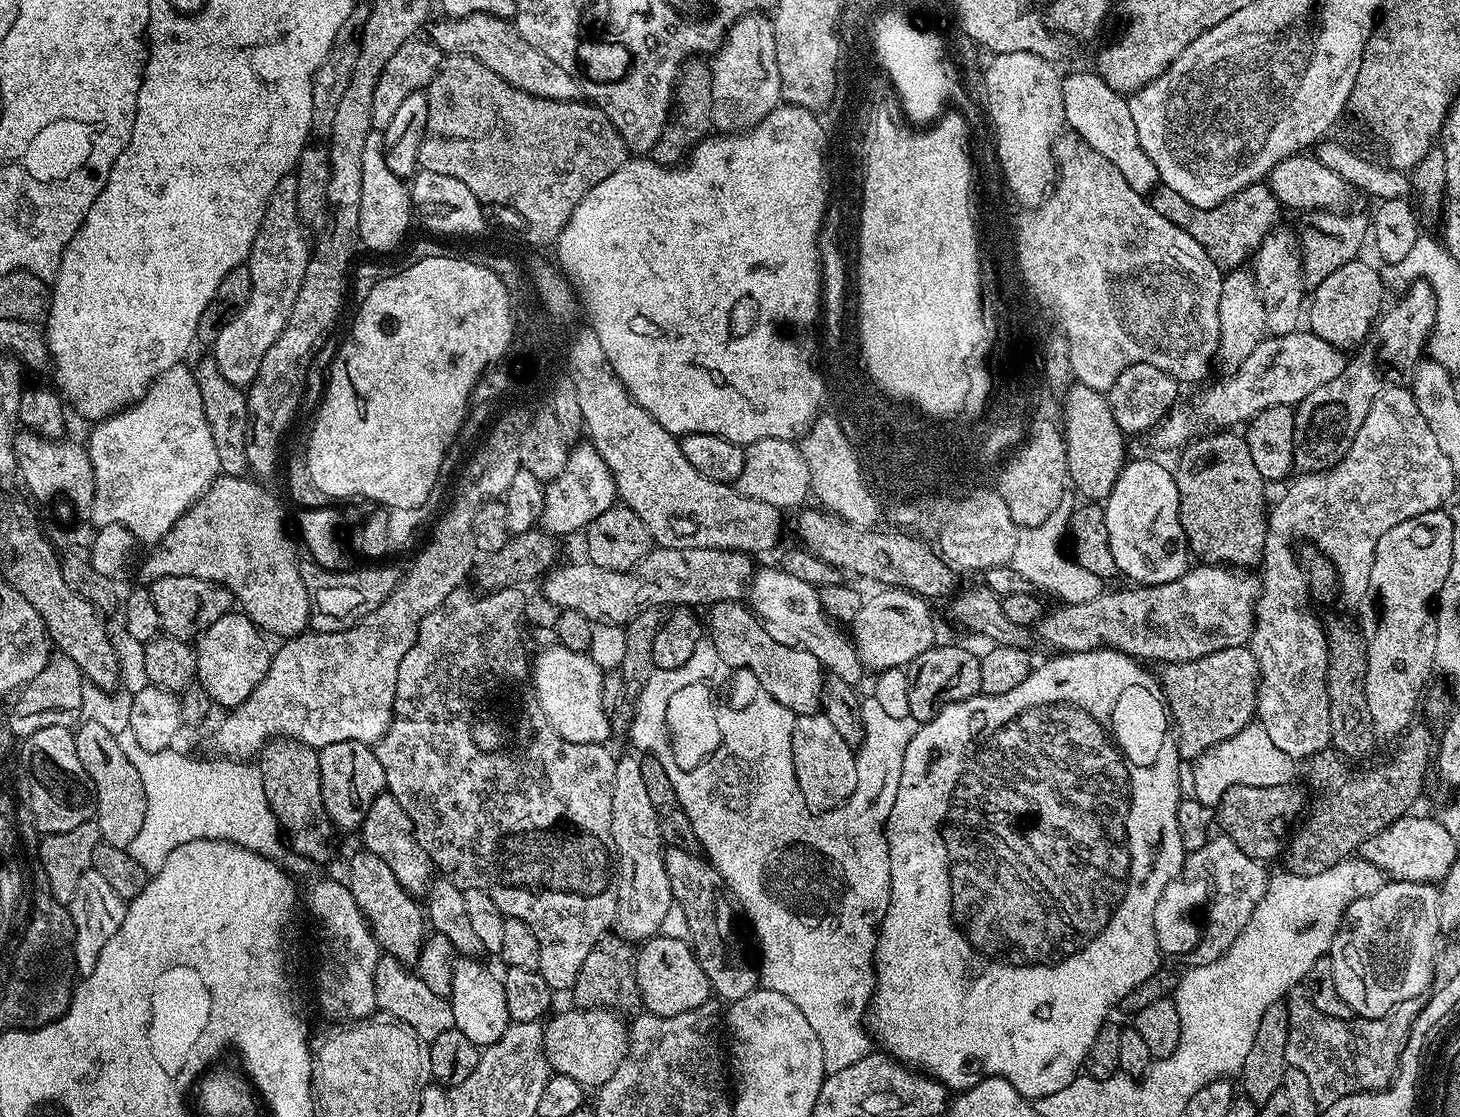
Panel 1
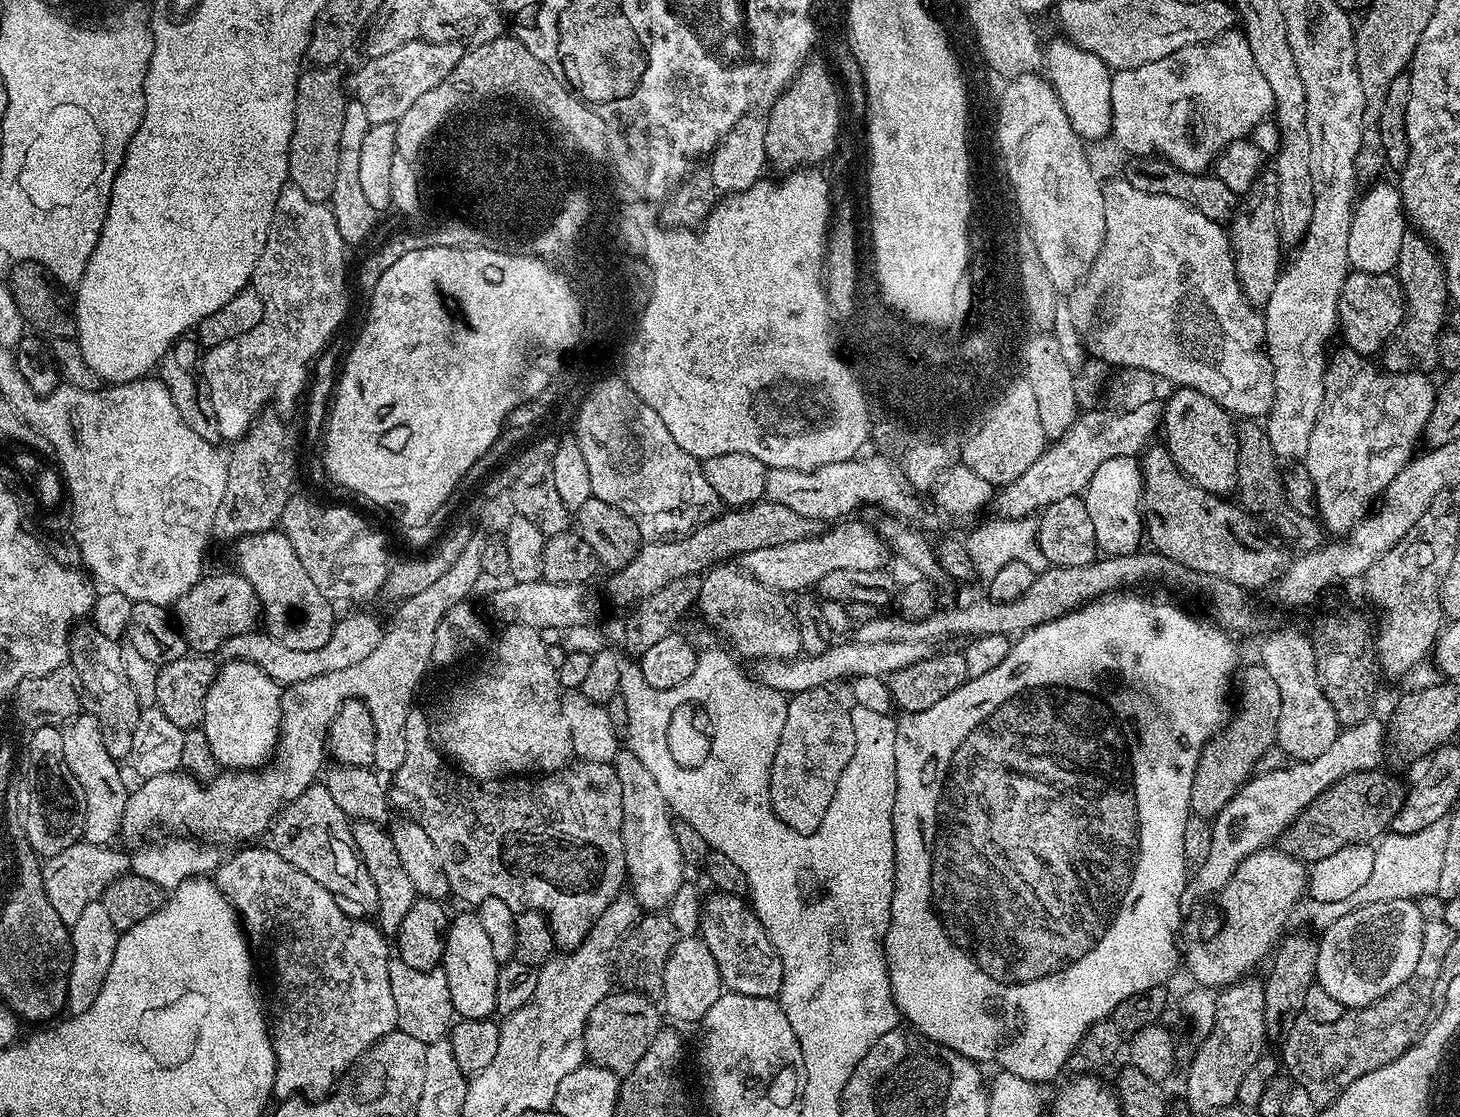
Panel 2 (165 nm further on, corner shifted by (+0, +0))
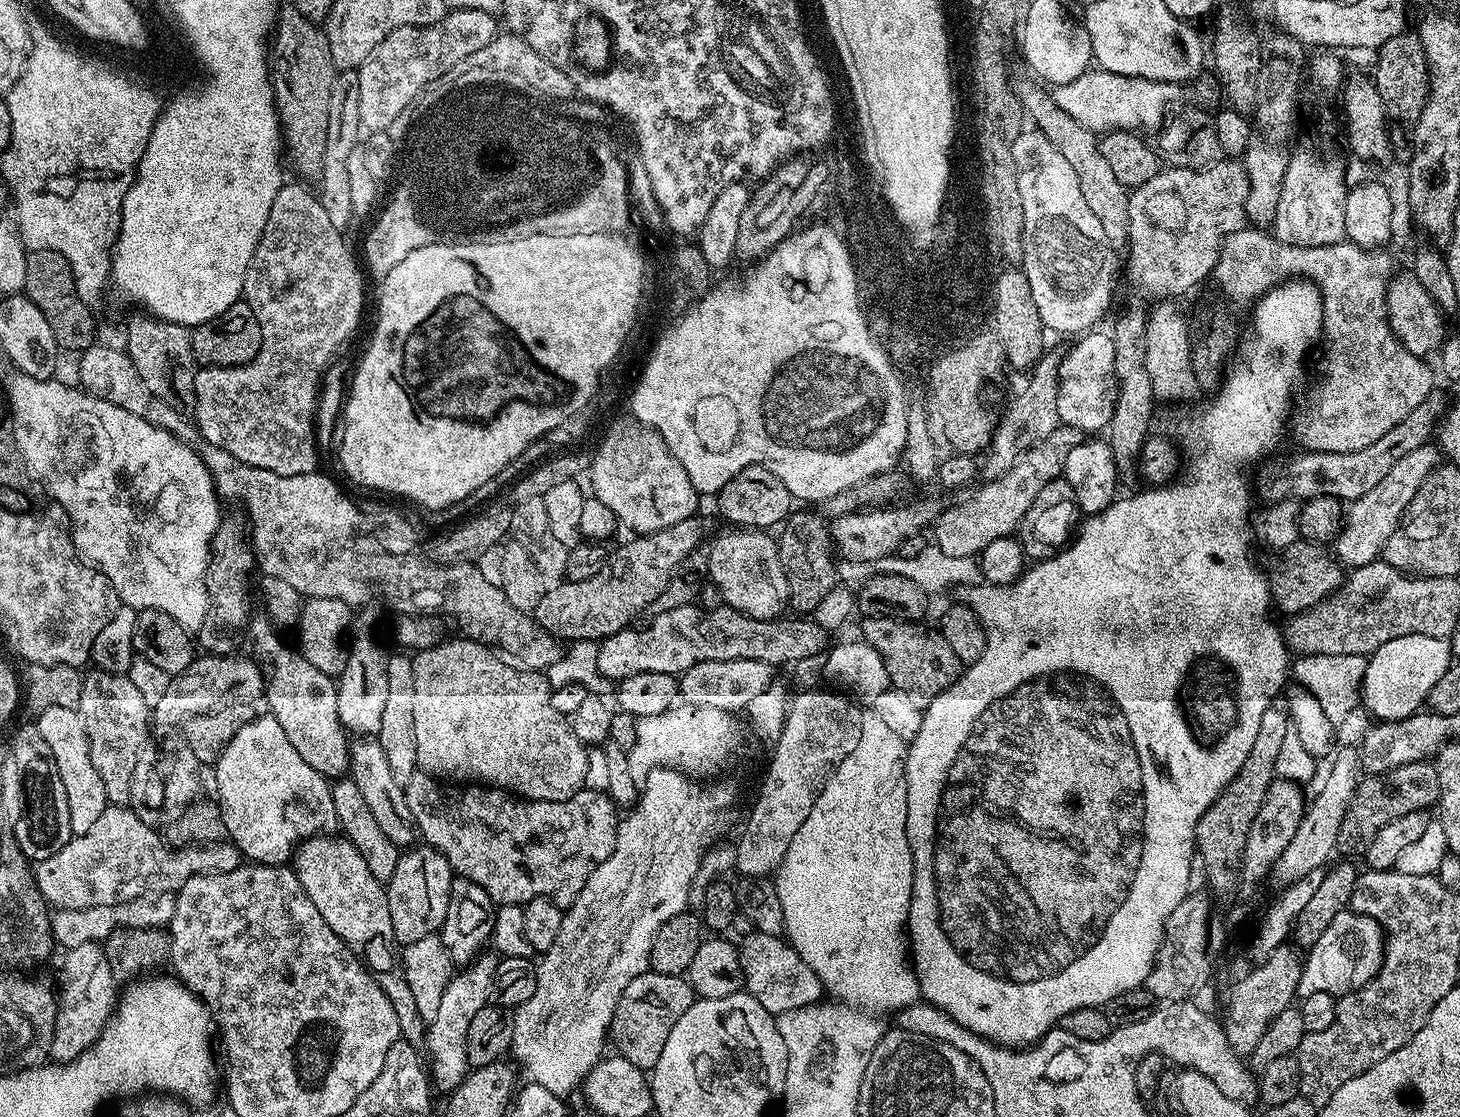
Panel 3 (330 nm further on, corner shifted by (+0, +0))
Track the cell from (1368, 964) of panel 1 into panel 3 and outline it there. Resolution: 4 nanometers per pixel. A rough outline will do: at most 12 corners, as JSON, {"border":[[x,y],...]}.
{"border":[[1334,914],[1307,949],[1297,997],[1337,998],[1378,974],[1386,933]]}

